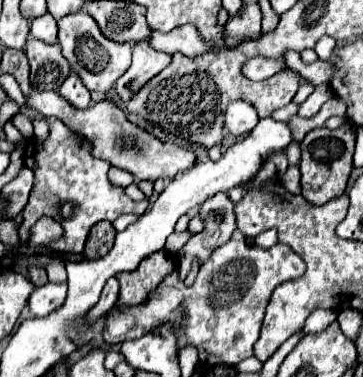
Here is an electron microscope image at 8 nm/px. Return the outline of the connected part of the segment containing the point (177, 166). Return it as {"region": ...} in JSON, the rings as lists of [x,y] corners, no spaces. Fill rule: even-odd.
{"region":[[[31,91],[31,97],[27,99],[27,105],[41,111],[47,117],[57,117],[61,119],[67,127],[71,127],[75,133],[81,133],[93,143],[93,155],[99,159],[109,161],[113,167],[131,171],[137,181],[149,179],[155,181],[159,177],[175,177],[179,171],[187,171],[195,163],[195,155],[191,151],[185,151],[181,147],[161,143],[147,131],[139,129],[131,121],[127,121],[125,113],[113,103],[113,101],[99,101],[87,109],[75,109],[69,105],[57,91],[49,93],[39,93]]]}

